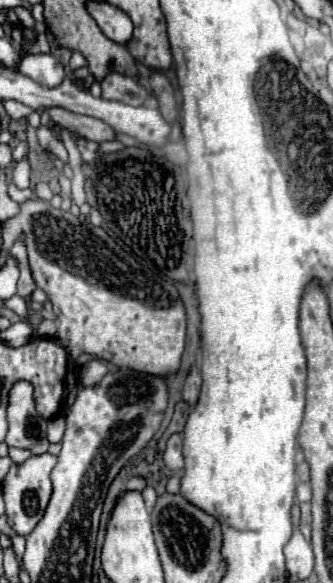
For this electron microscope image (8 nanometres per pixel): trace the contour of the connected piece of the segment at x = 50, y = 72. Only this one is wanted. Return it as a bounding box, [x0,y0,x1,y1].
[19,54,65,88]

